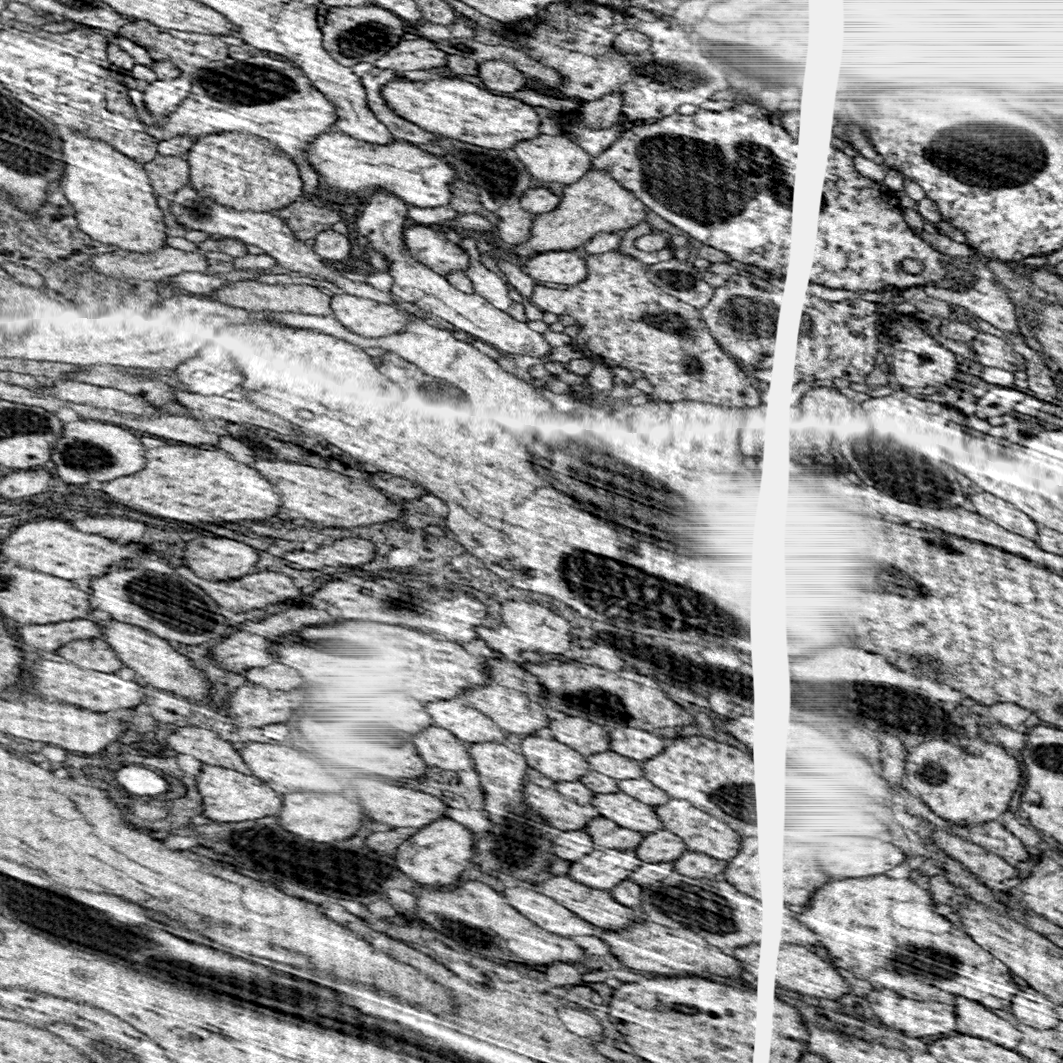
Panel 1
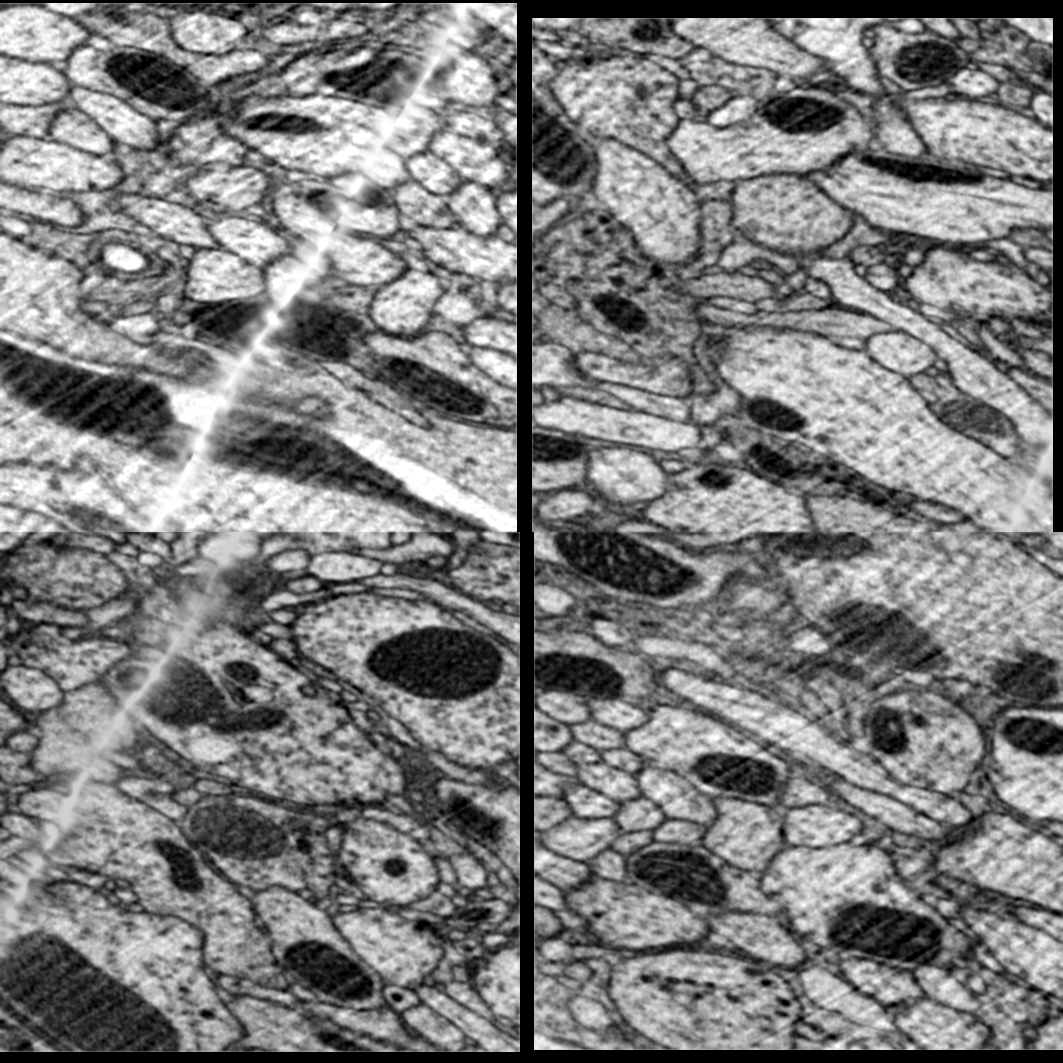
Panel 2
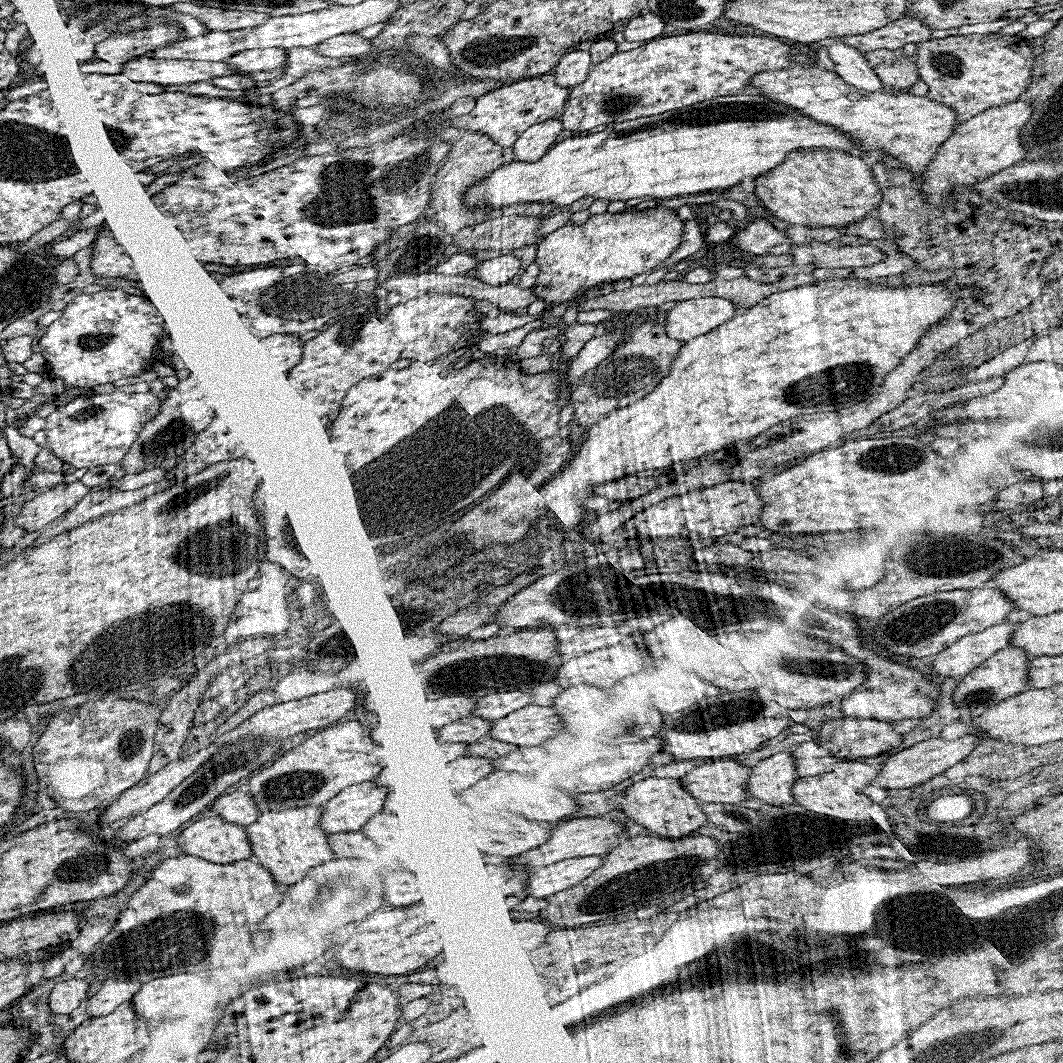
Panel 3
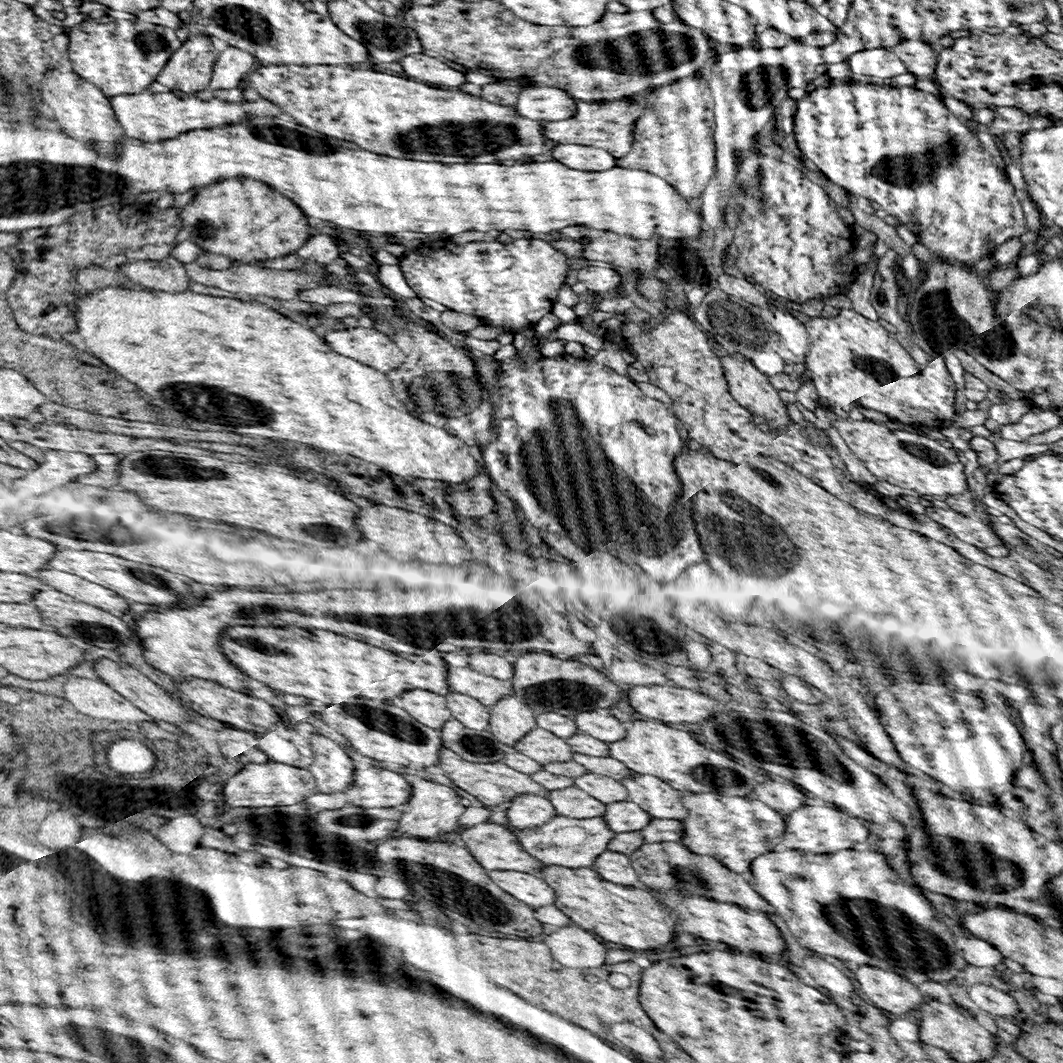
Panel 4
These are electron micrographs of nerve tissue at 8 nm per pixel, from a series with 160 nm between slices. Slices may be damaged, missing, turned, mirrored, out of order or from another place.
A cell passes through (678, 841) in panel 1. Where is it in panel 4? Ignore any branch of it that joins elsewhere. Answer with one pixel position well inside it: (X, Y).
(625, 817)

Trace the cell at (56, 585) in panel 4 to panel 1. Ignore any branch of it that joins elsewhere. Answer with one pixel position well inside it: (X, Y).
(157, 661)

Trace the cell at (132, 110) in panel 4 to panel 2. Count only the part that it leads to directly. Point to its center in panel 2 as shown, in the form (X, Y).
(806, 130)

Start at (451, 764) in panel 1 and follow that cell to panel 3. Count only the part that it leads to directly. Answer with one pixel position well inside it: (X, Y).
(635, 721)

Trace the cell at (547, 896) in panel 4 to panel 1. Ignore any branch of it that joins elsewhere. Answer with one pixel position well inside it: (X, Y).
(537, 907)

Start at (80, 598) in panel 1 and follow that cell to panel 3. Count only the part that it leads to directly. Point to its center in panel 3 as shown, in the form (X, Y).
(1054, 634)

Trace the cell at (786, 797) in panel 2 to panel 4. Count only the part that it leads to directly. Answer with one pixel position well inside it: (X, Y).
(782, 799)

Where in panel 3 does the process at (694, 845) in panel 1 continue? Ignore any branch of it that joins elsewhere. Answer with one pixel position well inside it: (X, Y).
(348, 809)

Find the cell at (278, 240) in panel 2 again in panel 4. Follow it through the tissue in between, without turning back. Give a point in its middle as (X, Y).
(289, 747)

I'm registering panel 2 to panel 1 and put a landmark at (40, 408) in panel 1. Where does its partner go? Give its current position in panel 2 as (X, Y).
(560, 433)

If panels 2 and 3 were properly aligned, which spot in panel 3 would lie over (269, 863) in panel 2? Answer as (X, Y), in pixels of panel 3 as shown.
(274, 321)

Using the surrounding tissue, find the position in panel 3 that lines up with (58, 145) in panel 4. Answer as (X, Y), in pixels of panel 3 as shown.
(1028, 156)

